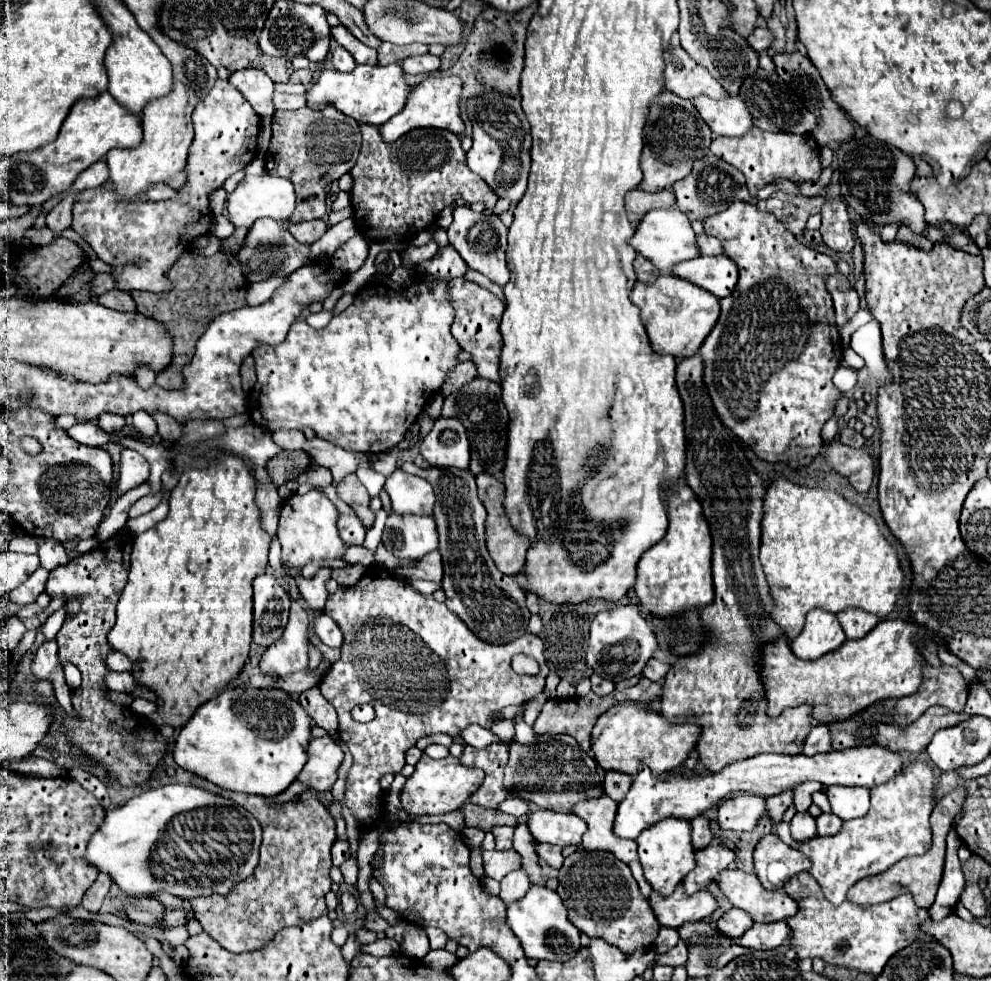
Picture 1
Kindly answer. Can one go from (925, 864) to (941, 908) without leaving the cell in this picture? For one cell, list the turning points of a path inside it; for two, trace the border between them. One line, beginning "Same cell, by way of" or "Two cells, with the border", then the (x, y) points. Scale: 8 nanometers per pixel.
Two cells, with the border (929, 908), (934, 904), (937, 895), (937, 890), (942, 880), (945, 865), (945, 852), (947, 847), (946, 841), (948, 833), (951, 831), (951, 828)

